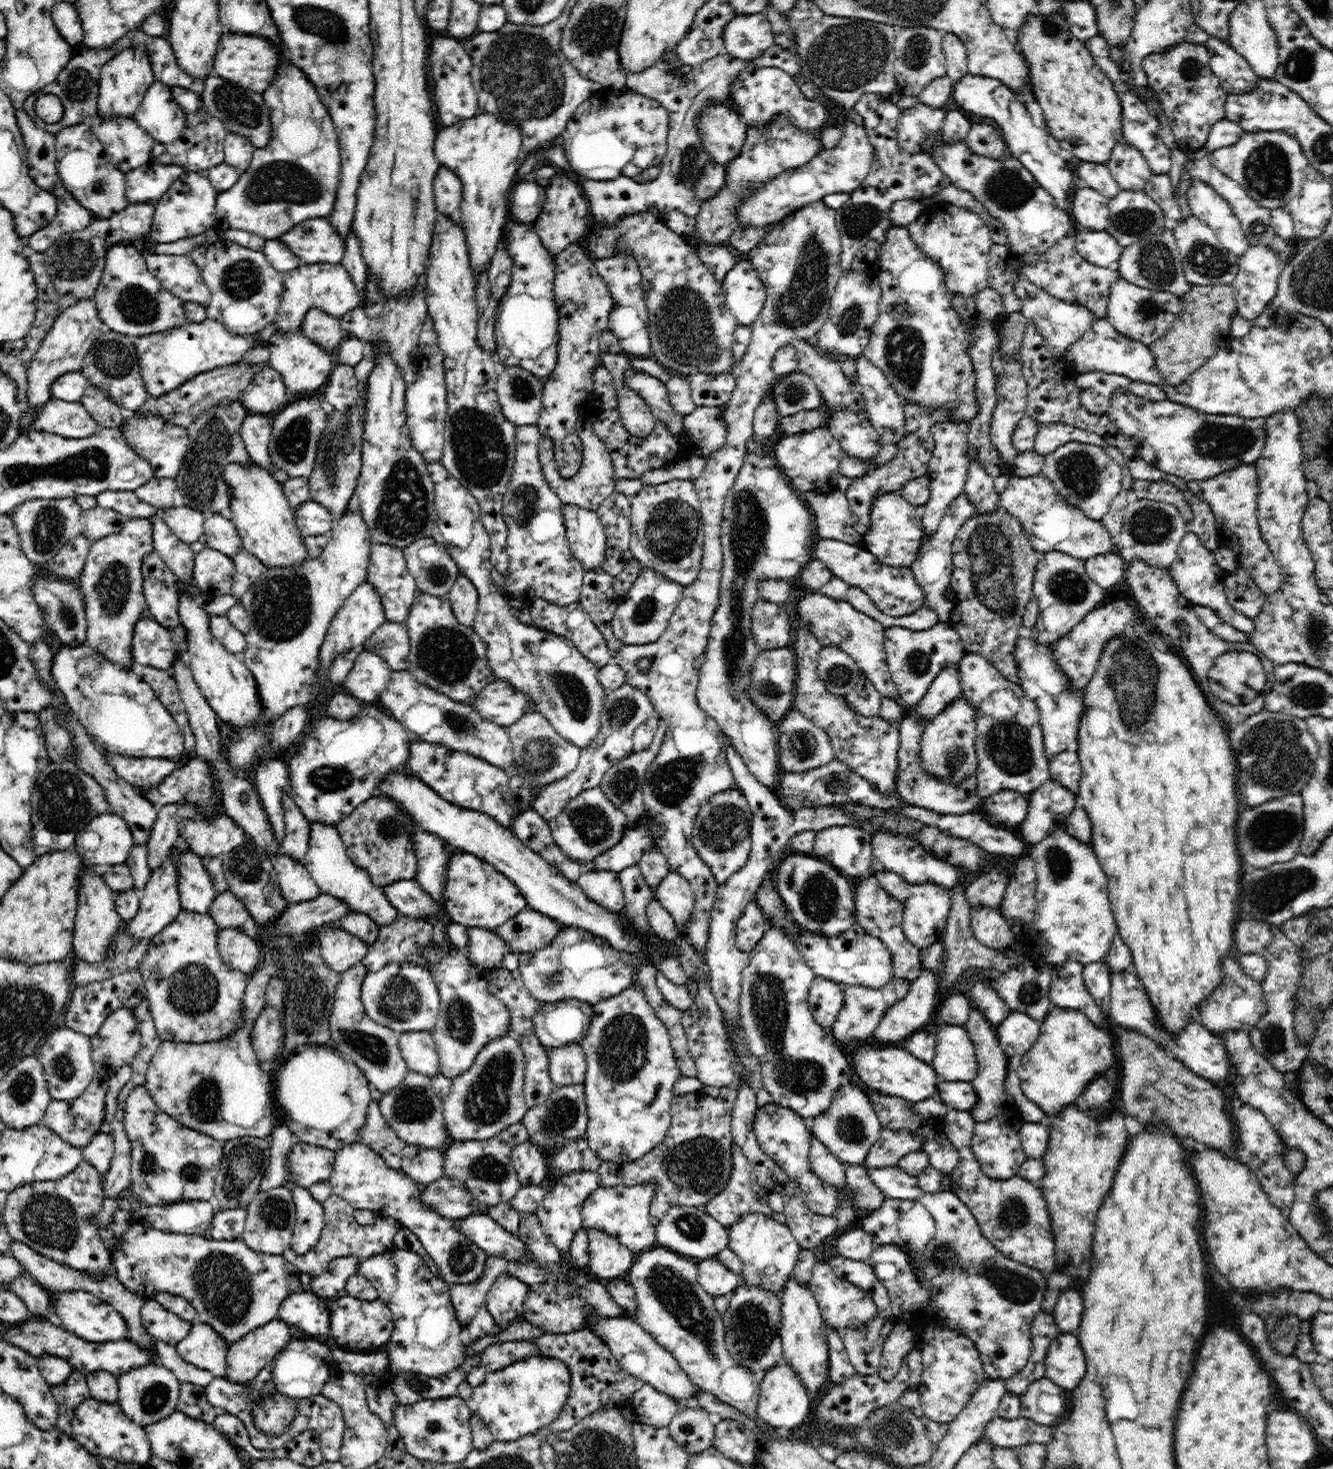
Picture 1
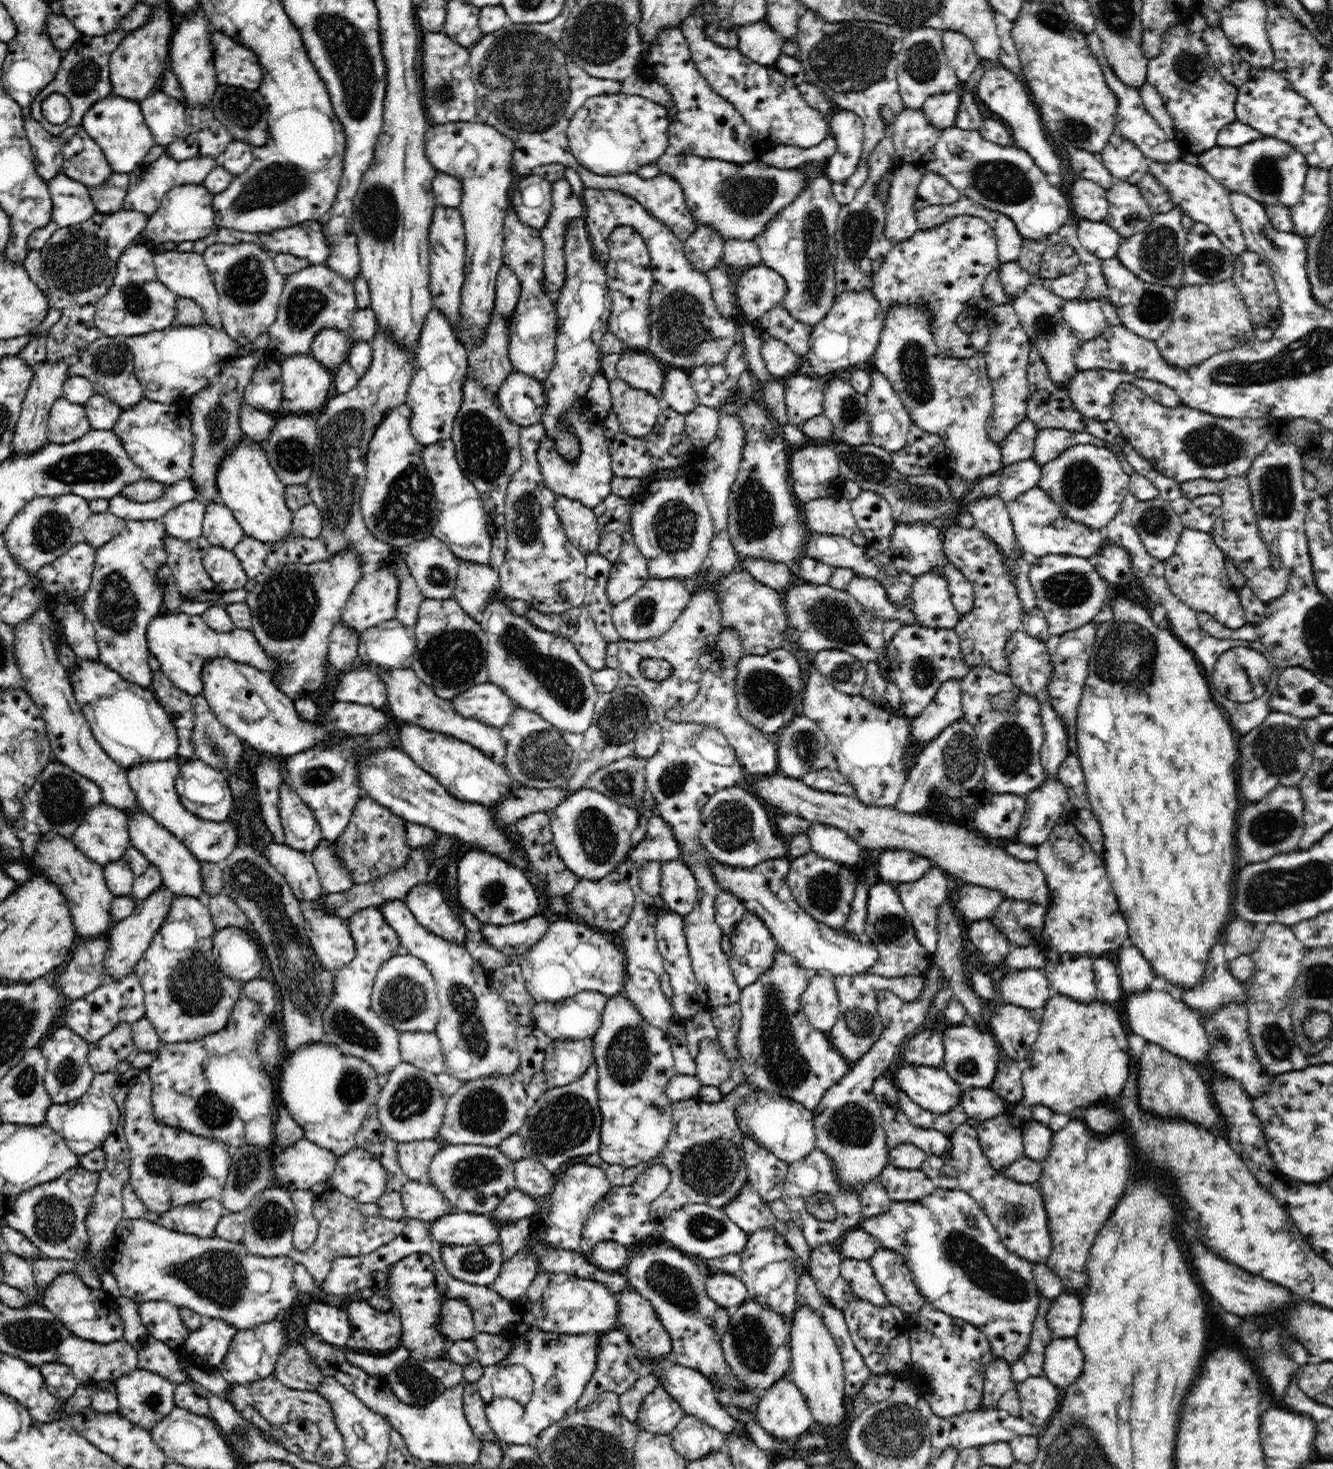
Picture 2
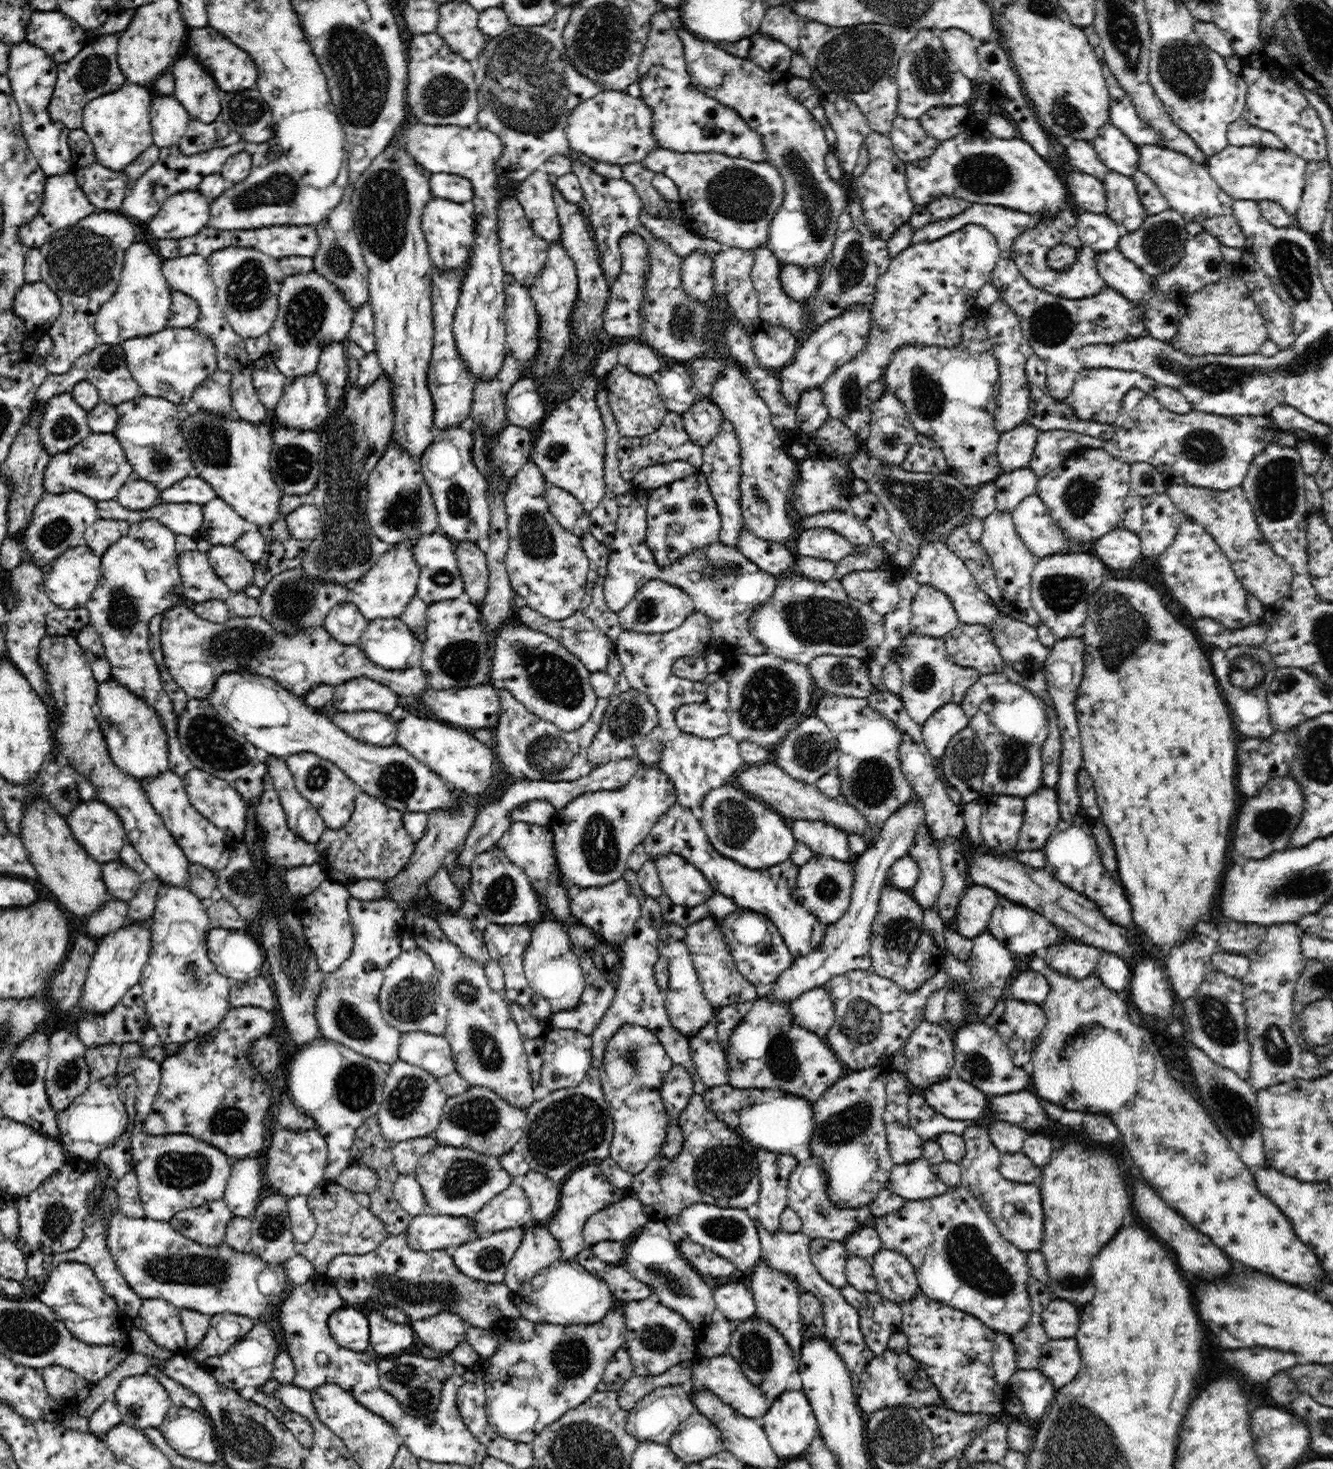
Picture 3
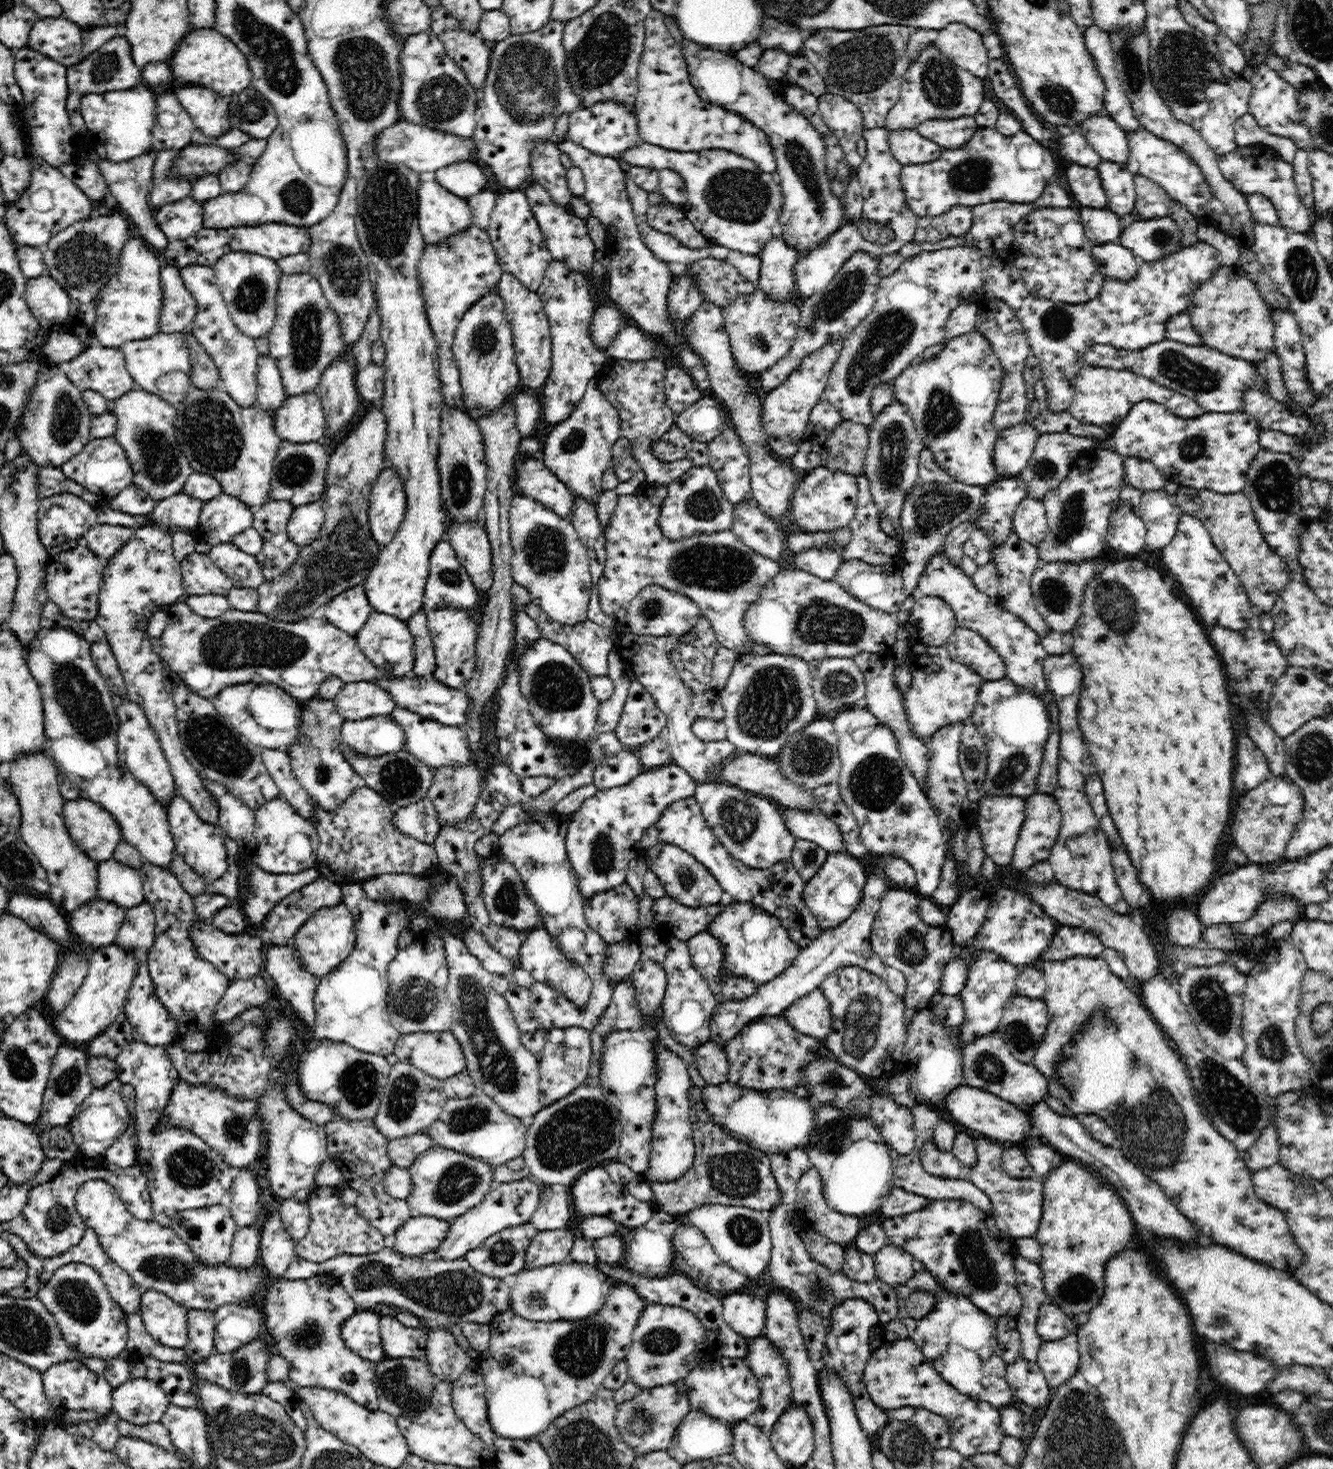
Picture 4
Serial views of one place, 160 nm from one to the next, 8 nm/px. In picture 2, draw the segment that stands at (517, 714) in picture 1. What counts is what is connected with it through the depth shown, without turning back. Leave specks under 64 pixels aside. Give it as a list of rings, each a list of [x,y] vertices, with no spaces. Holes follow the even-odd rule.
[[[490,682],[473,686],[450,701],[457,714],[498,729],[509,722],[518,706],[500,687]]]

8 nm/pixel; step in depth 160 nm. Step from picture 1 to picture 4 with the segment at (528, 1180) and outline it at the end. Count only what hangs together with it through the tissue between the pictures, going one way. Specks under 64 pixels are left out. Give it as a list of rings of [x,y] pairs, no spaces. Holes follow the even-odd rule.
[[[544,1185],[538,1208],[531,1224],[538,1231],[569,1229],[574,1224],[571,1194],[551,1185]]]

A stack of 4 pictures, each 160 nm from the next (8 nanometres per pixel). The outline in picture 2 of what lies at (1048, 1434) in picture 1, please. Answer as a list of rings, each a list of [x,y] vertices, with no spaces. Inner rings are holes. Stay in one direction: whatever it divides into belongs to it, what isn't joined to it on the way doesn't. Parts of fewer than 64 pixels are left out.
[[[920,1399],[917,1404],[920,1414],[926,1418],[930,1432],[931,1443],[935,1453],[940,1453],[948,1447],[956,1447],[962,1450],[970,1447],[980,1447],[992,1442],[1010,1442],[1016,1436],[1038,1437],[1042,1433],[1042,1428],[1030,1424],[1021,1416],[1012,1416],[1009,1412],[1002,1409],[992,1410],[973,1410],[964,1412],[950,1418],[940,1418],[936,1416],[930,1405],[924,1399]]]

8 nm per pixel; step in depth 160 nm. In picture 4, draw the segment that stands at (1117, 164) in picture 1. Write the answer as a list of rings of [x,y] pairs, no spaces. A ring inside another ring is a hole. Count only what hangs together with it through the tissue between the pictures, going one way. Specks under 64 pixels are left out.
[[[1104,112],[1090,114],[1088,120],[1080,124],[1079,131],[1083,132],[1088,144],[1108,162],[1125,164],[1128,162],[1128,137],[1118,123]]]

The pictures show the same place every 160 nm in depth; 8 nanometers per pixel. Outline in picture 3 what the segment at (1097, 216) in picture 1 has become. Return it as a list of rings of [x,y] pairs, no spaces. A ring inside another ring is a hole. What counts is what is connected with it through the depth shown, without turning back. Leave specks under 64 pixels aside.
[[[1073,172],[1068,176],[1065,186],[1076,206],[1084,208],[1086,212],[1105,214],[1107,198],[1104,183],[1100,179],[1091,174]]]

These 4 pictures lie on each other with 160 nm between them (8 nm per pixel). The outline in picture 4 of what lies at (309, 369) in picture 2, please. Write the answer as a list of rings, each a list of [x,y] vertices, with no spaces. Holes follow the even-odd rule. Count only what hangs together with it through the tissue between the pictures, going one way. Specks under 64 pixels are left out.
[[[316,391],[285,397],[281,405],[272,412],[272,415],[275,420],[276,433],[282,438],[282,441],[304,444],[307,442],[321,442],[325,436],[326,419],[320,395]]]

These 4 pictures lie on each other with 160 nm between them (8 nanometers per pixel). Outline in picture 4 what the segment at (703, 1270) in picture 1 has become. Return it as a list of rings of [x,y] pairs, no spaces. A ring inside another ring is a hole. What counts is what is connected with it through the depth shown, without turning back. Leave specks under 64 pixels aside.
[[[745,1293],[720,1296],[723,1319],[741,1337],[752,1340],[764,1336],[766,1330],[764,1300]]]

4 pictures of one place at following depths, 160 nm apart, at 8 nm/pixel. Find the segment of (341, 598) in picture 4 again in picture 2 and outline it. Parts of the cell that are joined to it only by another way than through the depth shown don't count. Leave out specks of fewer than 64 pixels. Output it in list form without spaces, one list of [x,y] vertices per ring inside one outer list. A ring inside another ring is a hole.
[[[341,620],[334,625],[329,635],[327,655],[329,664],[333,664],[337,672],[346,673],[358,656],[359,638],[360,634],[345,626]]]

